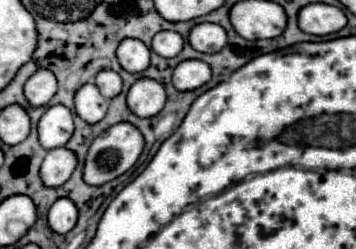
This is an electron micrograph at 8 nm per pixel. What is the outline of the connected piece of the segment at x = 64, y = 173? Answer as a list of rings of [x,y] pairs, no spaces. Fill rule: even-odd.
[[[54,148],[48,150],[42,168],[40,168],[40,178],[48,188],[58,188],[62,186],[74,172],[78,160],[76,154],[68,148]]]

